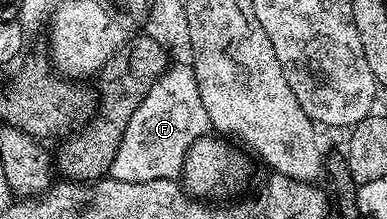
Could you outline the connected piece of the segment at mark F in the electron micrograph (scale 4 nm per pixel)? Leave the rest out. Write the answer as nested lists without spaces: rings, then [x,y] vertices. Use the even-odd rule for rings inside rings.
[[[169,64],[165,73],[150,88],[141,106],[130,115],[130,123],[122,135],[118,155],[110,175],[119,181],[142,183],[150,179],[179,178],[184,172],[184,161],[197,140],[209,132],[206,107],[198,95],[198,79],[191,64]]]

